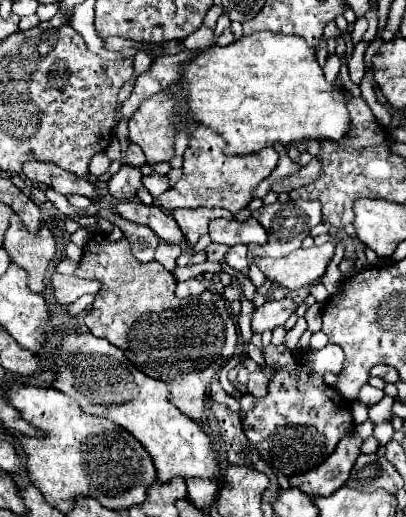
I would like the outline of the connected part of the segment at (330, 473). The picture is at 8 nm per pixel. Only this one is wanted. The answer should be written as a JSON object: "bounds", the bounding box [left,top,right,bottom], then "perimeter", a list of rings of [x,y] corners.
{"bounds":[291,433,363,497],"perimeter":[[[349,433],[341,439],[341,445],[333,451],[329,461],[325,465],[319,465],[317,469],[311,469],[309,473],[299,473],[297,477],[291,477],[291,487],[301,489],[303,493],[315,497],[315,495],[331,495],[339,487],[345,485],[349,479],[349,473],[353,469],[355,457],[359,455],[363,439],[355,433]]]}

